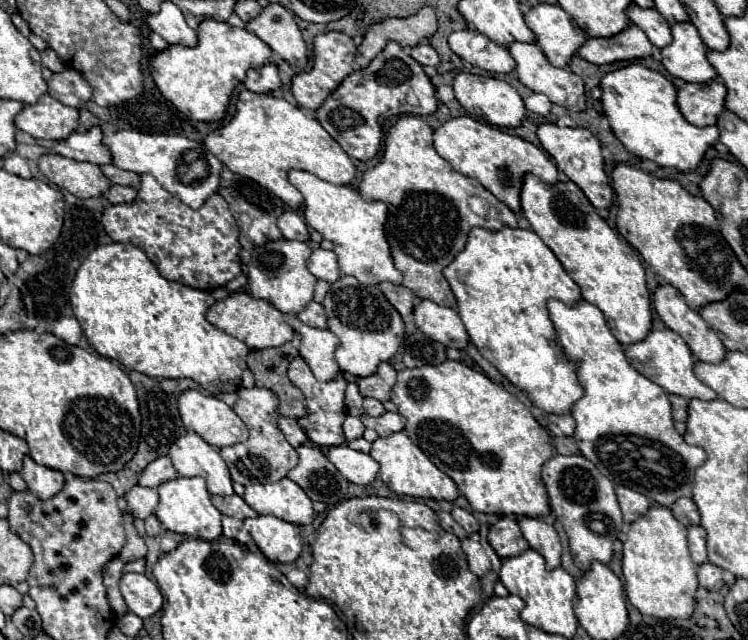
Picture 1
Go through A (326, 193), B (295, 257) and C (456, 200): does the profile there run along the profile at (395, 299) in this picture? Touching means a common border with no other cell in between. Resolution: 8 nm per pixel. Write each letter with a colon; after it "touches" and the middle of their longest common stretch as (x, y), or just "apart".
A: touches (390, 282)
B: apart
C: touches (410, 290)

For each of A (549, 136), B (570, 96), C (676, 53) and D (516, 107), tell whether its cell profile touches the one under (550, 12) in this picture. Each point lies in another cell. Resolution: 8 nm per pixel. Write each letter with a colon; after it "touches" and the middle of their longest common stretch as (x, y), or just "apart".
A: apart
B: touches (547, 58)
C: apart
D: apart

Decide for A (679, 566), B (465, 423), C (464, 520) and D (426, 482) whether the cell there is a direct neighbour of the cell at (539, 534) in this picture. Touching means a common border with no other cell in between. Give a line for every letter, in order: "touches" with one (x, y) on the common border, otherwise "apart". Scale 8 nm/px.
A: apart
B: touches (535, 517)
C: apart
D: apart

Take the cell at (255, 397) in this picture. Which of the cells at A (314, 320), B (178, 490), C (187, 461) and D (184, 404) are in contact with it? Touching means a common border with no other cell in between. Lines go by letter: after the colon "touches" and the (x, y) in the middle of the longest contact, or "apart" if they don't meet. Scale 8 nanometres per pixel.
A: apart
B: apart
C: touches (223, 458)
D: touches (244, 424)

